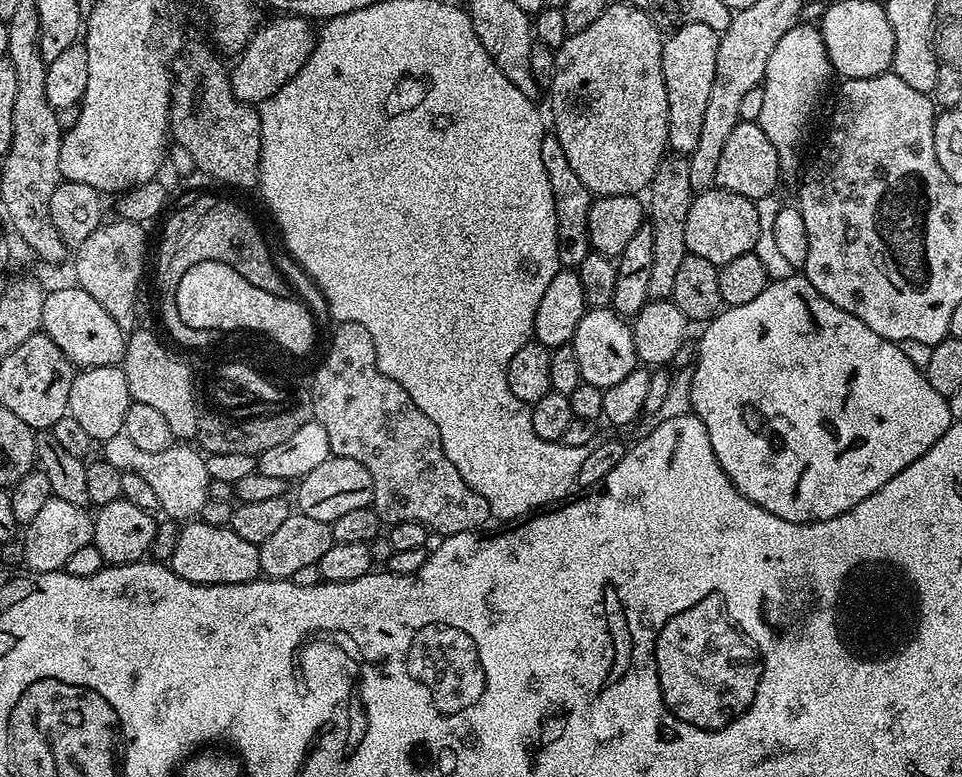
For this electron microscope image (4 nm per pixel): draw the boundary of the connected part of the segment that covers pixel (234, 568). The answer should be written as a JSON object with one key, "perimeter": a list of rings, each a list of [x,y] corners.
{"perimeter":[[[196,518],[181,527],[170,567],[195,584],[245,584],[261,575],[260,549],[246,538],[238,538],[230,526],[210,526]]]}

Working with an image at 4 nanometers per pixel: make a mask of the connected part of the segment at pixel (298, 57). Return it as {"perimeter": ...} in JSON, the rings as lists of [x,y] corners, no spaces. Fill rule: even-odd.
{"perimeter":[[[276,14],[269,24],[261,23],[251,40],[239,49],[236,65],[231,65],[232,89],[244,104],[258,106],[266,98],[278,94],[288,80],[302,70],[306,58],[310,58],[316,44],[317,33],[305,17],[295,14]]]}

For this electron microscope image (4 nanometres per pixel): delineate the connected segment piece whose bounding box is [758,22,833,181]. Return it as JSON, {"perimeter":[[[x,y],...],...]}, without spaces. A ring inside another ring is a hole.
{"perimeter":[[[797,22],[790,30],[786,30],[786,34],[782,34],[778,46],[774,46],[774,54],[770,54],[770,62],[766,62],[766,74],[762,85],[764,90],[762,114],[758,123],[762,134],[766,134],[766,138],[770,138],[770,142],[774,142],[774,150],[778,150],[780,174],[785,181],[792,179],[795,181],[801,171],[800,147],[804,144],[804,135],[807,134],[808,123],[811,122],[812,115],[816,112],[816,103],[819,102],[820,95],[823,94],[824,87],[828,84],[828,76],[833,75],[832,63],[828,61],[828,51],[823,38],[820,37],[819,27],[815,23],[804,23]]]}

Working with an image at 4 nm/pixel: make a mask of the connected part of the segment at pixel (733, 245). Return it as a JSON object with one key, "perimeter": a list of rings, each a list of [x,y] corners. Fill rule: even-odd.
{"perimeter":[[[715,186],[693,195],[690,214],[686,214],[684,225],[689,253],[698,258],[706,258],[706,262],[717,266],[731,262],[738,258],[738,254],[753,251],[760,233],[756,201]]]}

